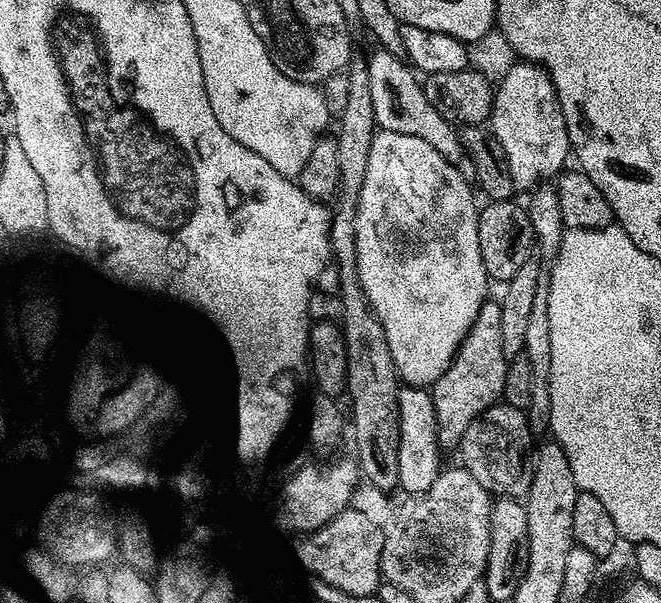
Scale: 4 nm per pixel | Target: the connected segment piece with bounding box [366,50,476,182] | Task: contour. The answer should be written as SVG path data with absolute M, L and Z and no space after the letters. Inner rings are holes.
M376 50L368 60L368 98L367 103L374 108L376 127L381 132L411 134L414 138L423 138L446 162L450 162L462 174L462 178L475 181L474 162L460 141L457 125L451 124L426 98L421 77L401 57L393 52Z

